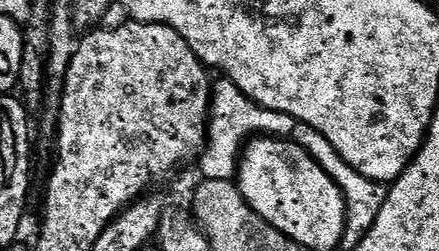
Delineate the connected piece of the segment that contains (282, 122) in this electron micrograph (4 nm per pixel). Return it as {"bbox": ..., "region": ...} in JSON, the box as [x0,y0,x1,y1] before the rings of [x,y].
{"bbox":[200,78,295,180],"region":[[[222,78],[213,85],[210,97],[210,115],[206,133],[206,147],[200,157],[202,180],[234,180],[238,175],[238,165],[242,159],[242,150],[251,138],[276,136],[290,138],[295,120],[288,114],[276,110],[261,108],[249,100],[231,80]]]}

